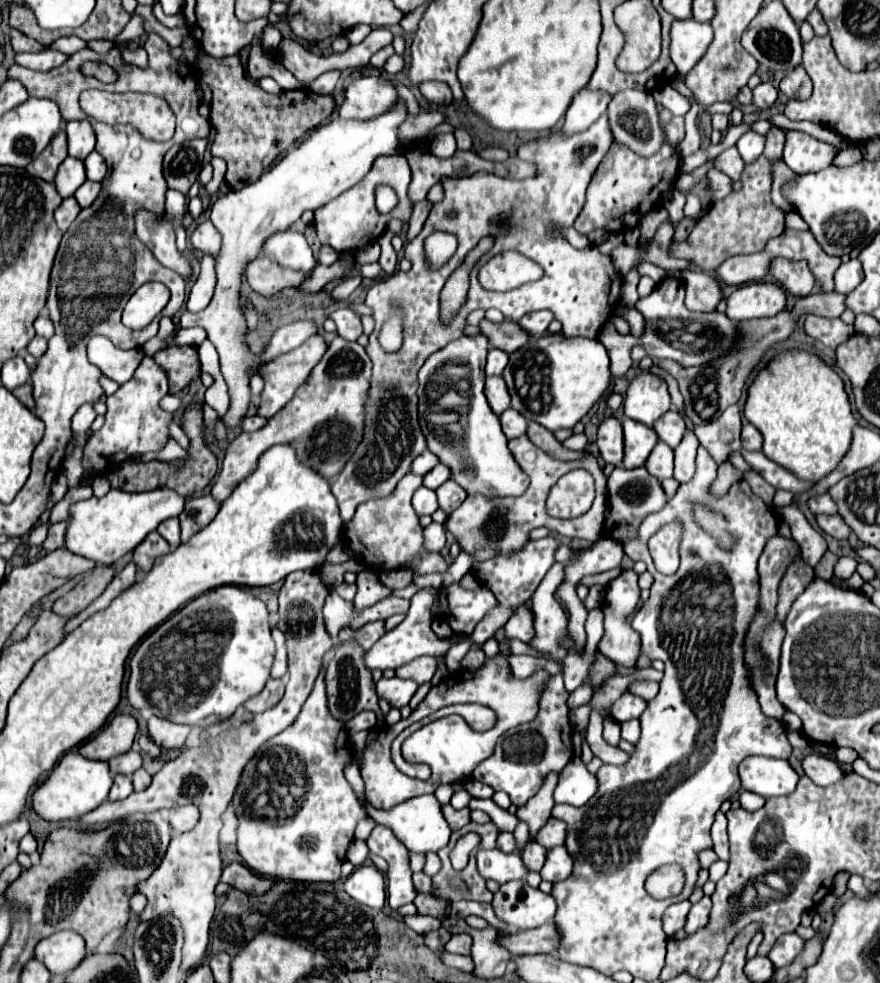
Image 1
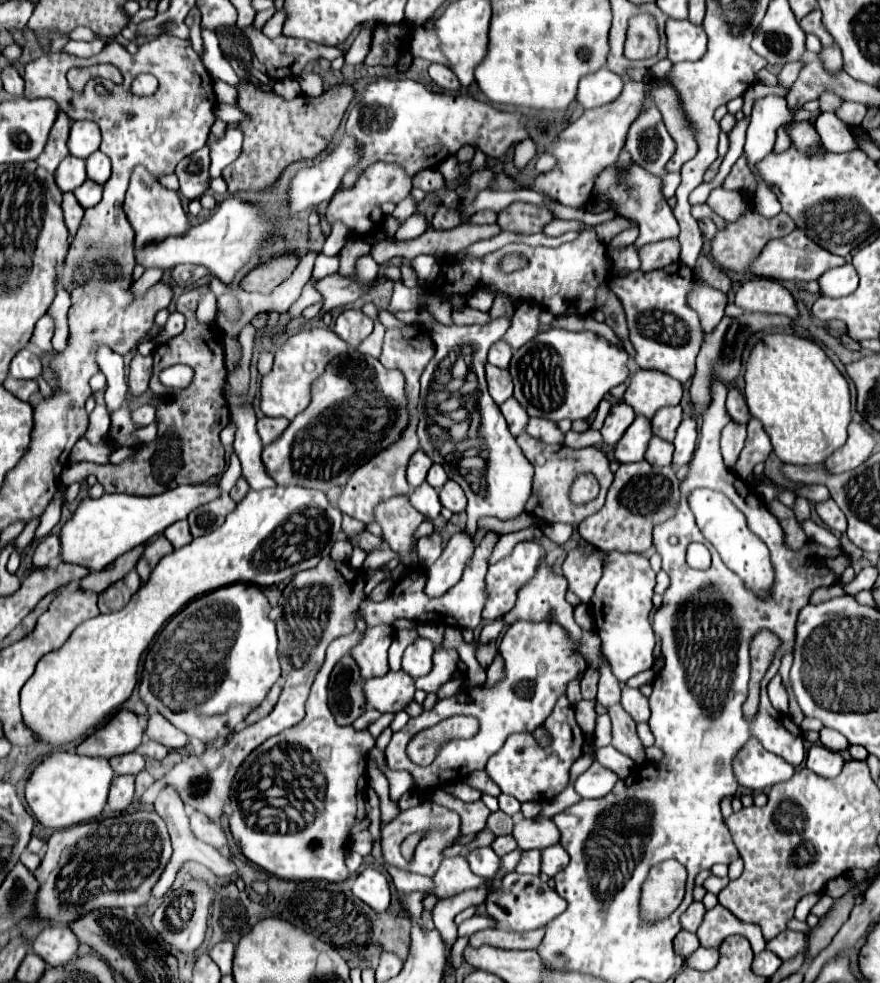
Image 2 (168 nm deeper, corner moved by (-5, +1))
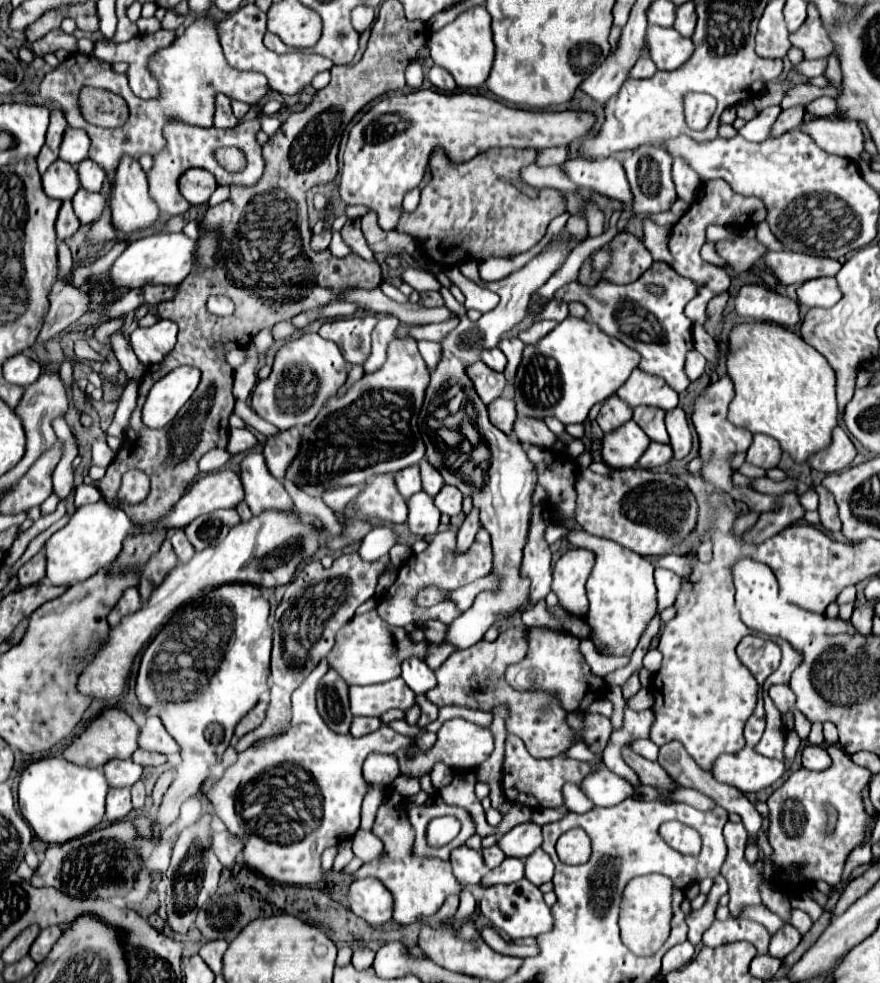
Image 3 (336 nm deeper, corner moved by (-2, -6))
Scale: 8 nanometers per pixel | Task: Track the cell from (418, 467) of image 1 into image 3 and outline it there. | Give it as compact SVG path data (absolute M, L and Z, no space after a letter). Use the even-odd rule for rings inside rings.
M418 464L396 472L396 486L398 486L400 494L404 494L404 498L410 498L412 494L420 492L422 490L422 480L420 480Z

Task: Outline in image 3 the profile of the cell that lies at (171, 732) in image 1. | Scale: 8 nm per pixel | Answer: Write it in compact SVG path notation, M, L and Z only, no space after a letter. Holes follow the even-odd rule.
M150 714L144 728L140 730L140 740L138 740L142 750L150 750L150 752L160 752L166 756L178 754L178 744L176 740L166 732L162 720L156 714Z

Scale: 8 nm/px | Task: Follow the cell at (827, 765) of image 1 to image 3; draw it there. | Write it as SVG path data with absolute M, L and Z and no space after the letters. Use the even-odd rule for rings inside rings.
M806 746L802 750L802 766L806 770L822 772L822 770L830 768L832 762L830 762L830 756L828 756L828 752L826 752L824 746Z

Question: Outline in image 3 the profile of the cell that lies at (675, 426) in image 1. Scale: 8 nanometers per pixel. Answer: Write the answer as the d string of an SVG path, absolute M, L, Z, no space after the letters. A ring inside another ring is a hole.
M640 406L640 408L634 408L632 420L646 432L646 436L650 440L660 442L660 444L668 444L668 432L666 432L664 416L666 416L666 412L660 408Z

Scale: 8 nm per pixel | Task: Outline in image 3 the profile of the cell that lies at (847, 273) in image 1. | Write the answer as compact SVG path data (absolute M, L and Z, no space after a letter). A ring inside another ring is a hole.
M814 278L804 282L798 288L798 300L802 306L808 306L808 308L814 308L814 306L832 308L840 298L842 298L842 292L838 288L836 278Z

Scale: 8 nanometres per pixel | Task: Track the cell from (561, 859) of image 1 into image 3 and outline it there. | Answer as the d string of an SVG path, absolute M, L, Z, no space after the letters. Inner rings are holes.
M542 848L526 858L526 878L532 884L540 886L544 882L550 882L552 876L554 876L554 862Z

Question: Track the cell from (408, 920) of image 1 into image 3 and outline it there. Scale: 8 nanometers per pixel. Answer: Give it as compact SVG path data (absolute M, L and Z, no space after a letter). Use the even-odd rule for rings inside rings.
M464 890L464 894L460 896L459 907L453 918L452 924L462 924L462 922L466 922L466 920L474 914L474 908L476 908L474 896L472 896L468 890Z

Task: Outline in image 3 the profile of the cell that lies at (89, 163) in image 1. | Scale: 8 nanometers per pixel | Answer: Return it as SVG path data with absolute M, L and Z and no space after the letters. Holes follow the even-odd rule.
M90 158L84 160L84 162L80 162L80 166L78 166L78 176L80 176L82 188L86 188L86 190L90 190L90 192L102 192L106 174L104 174L104 170L102 170L96 162L92 162Z

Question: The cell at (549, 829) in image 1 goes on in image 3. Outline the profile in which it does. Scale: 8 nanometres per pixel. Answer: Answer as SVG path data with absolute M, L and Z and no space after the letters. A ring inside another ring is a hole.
M532 822L518 824L500 838L498 846L504 850L506 856L528 858L528 854L542 846L542 828Z

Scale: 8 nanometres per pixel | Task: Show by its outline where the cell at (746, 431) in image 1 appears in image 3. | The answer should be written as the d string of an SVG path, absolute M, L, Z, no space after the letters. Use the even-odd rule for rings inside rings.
M754 434L752 446L746 452L746 462L768 470L778 464L780 454L782 454L782 450L774 438L768 438L764 434Z

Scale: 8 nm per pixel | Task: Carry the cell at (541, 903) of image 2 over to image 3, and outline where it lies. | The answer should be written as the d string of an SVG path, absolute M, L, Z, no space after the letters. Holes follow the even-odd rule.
M522 878L520 882L514 882L514 884L494 884L494 886L490 886L484 892L484 898L480 902L480 910L498 930L502 930L510 938L536 936L536 934L552 930L552 926L554 926L552 910L544 902L540 888L526 878Z

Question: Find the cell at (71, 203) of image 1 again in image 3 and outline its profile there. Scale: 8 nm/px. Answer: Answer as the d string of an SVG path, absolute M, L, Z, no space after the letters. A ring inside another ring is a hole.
M68 200L68 202L62 204L60 214L58 214L58 222L56 222L58 240L64 242L64 240L70 238L78 228L80 228L80 220L78 220L78 216L76 216L74 210L72 210L72 202Z

